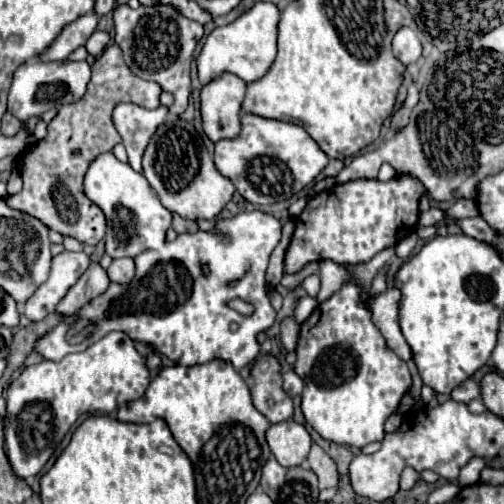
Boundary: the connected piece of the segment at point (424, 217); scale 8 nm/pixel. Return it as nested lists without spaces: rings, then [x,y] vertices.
[[[432,207],[428,211],[421,212],[419,214],[419,221],[417,224],[417,228],[421,226],[432,226],[437,222],[440,222],[445,217],[445,211],[438,208]]]

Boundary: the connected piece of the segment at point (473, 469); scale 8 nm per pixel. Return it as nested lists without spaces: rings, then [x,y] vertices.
[[[474,458],[474,460],[470,460],[470,462],[462,468],[460,478],[458,478],[458,484],[460,484],[460,486],[476,484],[478,478],[480,478],[480,472],[484,470],[484,466],[486,466],[486,460],[484,460],[484,458]]]

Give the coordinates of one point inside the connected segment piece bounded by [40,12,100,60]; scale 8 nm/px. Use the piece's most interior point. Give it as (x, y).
(75, 35)

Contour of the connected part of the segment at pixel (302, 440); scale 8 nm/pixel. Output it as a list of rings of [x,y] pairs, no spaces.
[[[286,420],[282,424],[272,424],[266,432],[266,442],[276,456],[276,460],[290,468],[290,466],[300,466],[312,446],[310,434],[306,428],[294,420]]]

